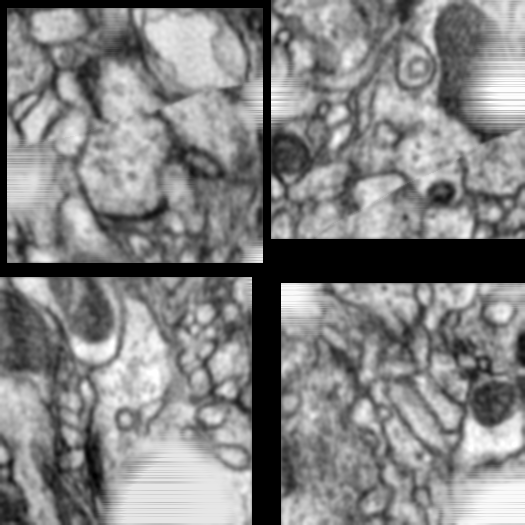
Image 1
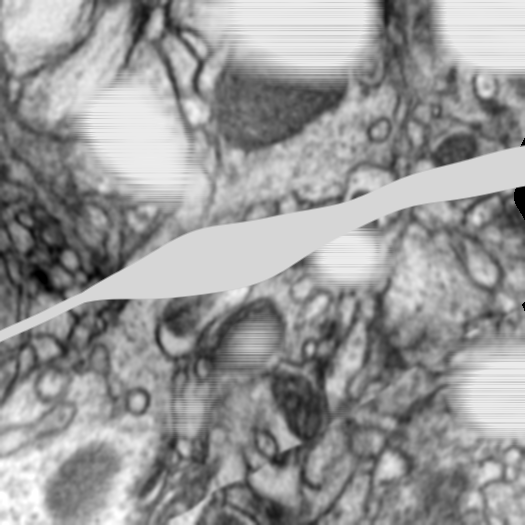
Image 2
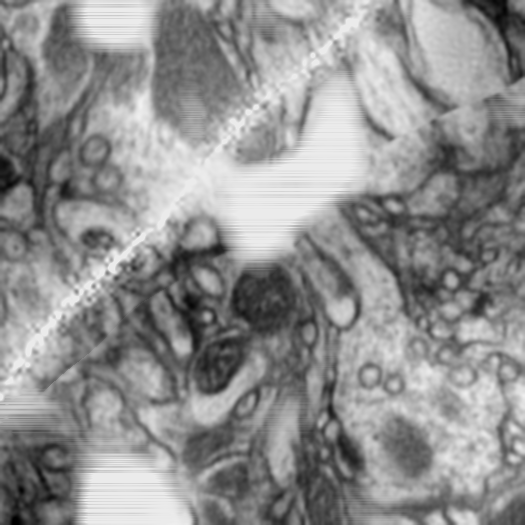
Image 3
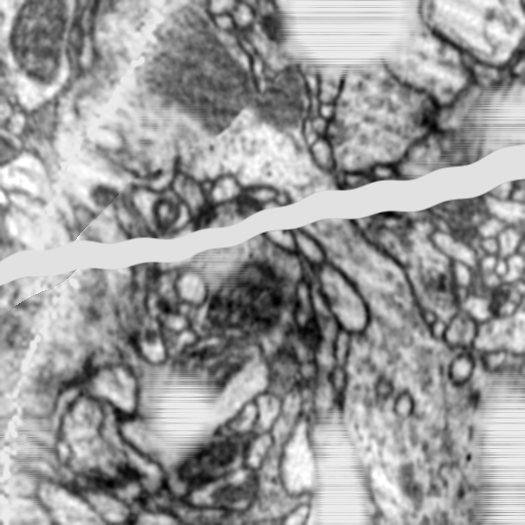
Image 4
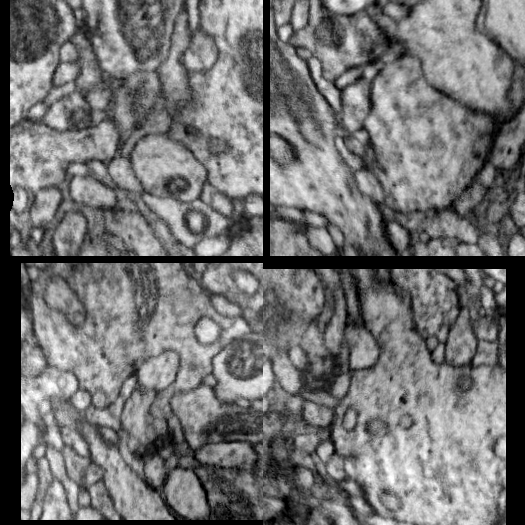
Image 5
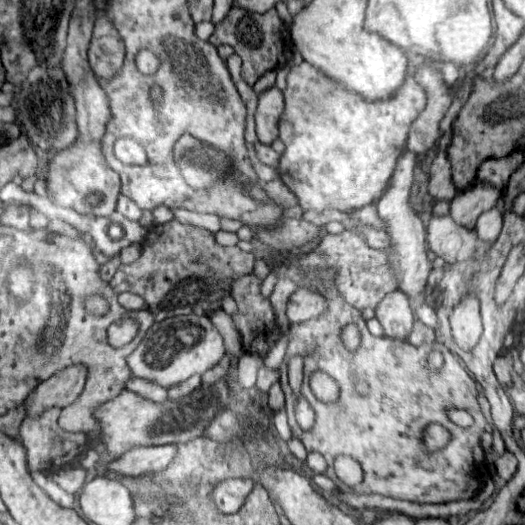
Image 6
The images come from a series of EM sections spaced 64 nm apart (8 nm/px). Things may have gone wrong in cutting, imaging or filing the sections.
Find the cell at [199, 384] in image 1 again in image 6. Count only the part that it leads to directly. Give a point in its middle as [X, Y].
[394, 313]

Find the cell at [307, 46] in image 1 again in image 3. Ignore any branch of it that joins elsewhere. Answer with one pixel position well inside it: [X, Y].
[14, 99]

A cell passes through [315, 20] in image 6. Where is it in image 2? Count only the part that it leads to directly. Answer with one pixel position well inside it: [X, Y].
[65, 90]

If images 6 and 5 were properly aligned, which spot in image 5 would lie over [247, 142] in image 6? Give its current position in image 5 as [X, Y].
[330, 132]

